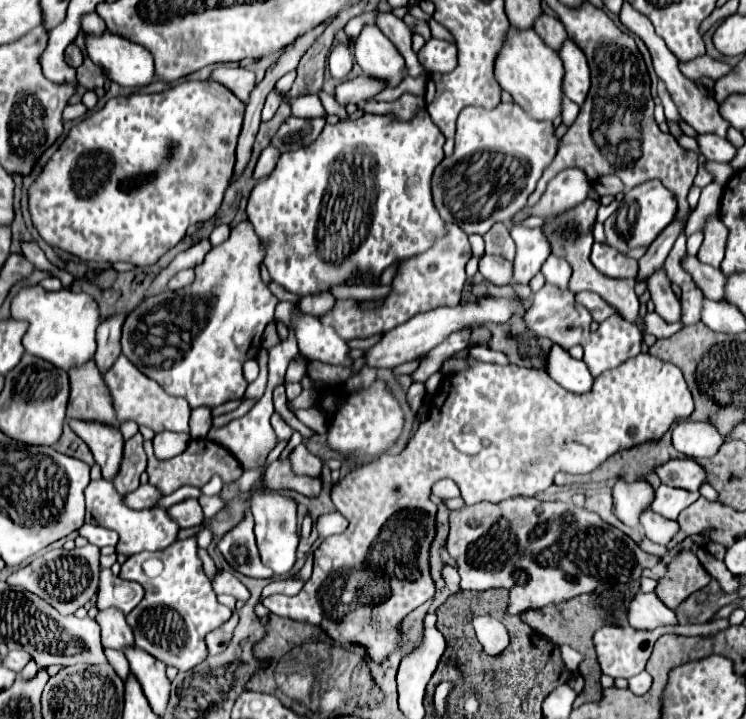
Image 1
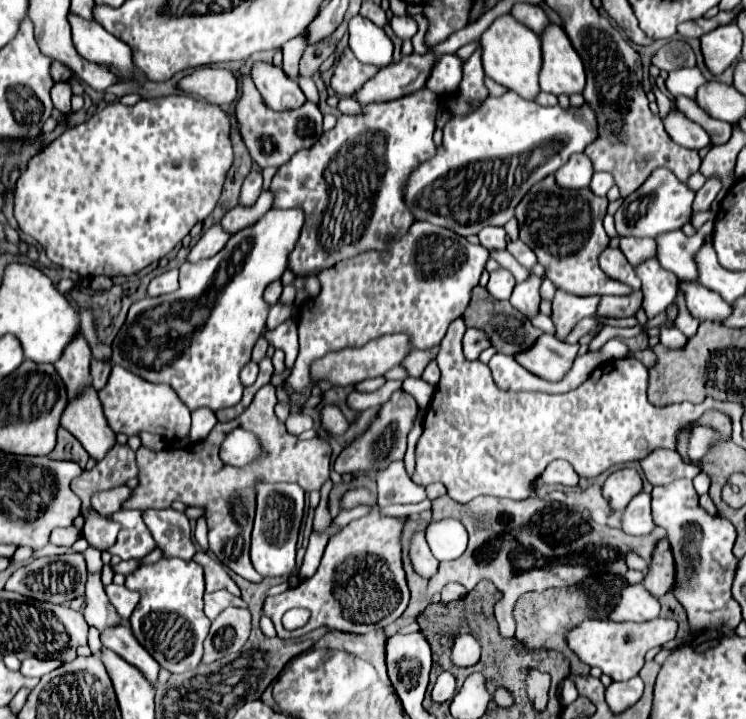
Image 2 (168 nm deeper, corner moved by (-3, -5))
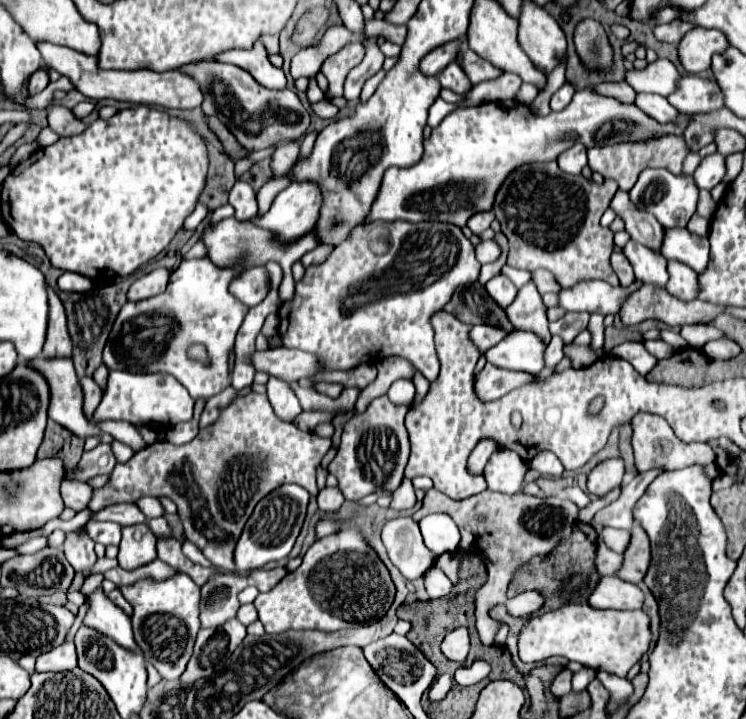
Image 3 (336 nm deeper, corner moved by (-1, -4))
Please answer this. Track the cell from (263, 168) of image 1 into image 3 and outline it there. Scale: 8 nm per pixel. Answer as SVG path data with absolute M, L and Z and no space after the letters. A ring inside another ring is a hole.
M237 180L229 192L229 204L235 208L237 220L251 220L257 214L257 194L251 184Z

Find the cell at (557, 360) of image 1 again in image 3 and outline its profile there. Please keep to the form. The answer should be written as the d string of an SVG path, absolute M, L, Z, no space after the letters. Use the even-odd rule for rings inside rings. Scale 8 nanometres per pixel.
M515 330L507 334L497 346L487 350L485 356L487 356L487 362L499 368L539 374L543 370L545 348L547 344L537 334Z

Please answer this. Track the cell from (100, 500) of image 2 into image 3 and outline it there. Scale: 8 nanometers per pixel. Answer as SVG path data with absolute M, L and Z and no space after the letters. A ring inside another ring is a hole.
M63 480L63 484L61 484L61 496L63 496L65 506L73 508L77 512L89 508L91 492L93 492L93 486L89 486L87 482L69 482L69 480Z

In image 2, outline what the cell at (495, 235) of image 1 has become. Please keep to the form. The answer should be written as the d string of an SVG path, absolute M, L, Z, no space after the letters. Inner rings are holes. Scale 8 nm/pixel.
M483 227L477 233L477 237L479 237L481 245L487 249L505 249L505 245L507 245L503 227Z

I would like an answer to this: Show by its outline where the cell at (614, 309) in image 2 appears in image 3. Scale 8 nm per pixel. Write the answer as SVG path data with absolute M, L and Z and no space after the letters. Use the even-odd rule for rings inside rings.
M641 286L639 290L631 292L627 296L627 300L621 302L621 308L619 308L619 316L621 316L621 322L625 326L635 326L643 320L661 320L665 322L667 326L683 326L683 324L699 324L703 318L711 316L711 318L717 318L721 314L725 314L729 306L719 306L719 304L709 304L709 302L703 302L703 300L693 300L693 302L683 302L675 296L671 296L667 290L653 290L651 286Z

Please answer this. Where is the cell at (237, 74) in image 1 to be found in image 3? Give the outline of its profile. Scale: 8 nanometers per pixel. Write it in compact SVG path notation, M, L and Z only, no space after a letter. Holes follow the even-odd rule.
M37 42L37 48L43 56L43 62L57 70L59 74L67 76L75 90L79 90L83 96L91 100L103 100L103 98L115 98L135 104L153 104L163 108L197 108L203 102L203 92L199 82L191 78L189 74L183 74L179 70L171 72L153 72L153 70L103 70L99 66L99 60L95 56L87 56L81 52L75 52L65 46L55 46L51 42Z

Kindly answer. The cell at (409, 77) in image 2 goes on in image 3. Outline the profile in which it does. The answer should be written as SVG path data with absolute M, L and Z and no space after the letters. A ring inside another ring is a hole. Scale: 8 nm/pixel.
M453 40L453 42L447 42L447 44L443 44L443 46L437 46L435 50L431 50L431 52L419 62L419 72L421 72L421 74L427 74L427 76L437 76L447 64L451 64L451 62L457 58L459 46L461 46L459 40Z

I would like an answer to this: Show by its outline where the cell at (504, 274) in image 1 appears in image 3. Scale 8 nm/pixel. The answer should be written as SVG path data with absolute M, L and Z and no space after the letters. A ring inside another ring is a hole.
M505 274L493 276L493 278L485 284L485 288L487 288L489 296L491 296L495 302L499 302L499 306L503 306L503 308L507 308L507 306L513 302L515 294L517 294L517 286L515 286Z

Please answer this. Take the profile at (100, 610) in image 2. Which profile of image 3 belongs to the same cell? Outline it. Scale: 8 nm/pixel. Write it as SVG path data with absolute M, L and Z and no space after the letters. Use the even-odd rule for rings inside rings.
M75 530L75 532L67 534L67 540L63 546L65 546L63 548L65 556L71 562L71 566L75 568L75 572L81 572L85 578L89 578L91 568L97 562L97 556L93 552L95 544L91 544L91 538L87 538L87 536L79 534L79 530Z

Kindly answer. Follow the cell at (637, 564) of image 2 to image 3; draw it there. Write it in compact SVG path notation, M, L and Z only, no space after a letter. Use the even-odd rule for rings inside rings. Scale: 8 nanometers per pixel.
M605 528L605 530L603 530L603 540L605 540L605 544L607 544L613 552L617 552L617 554L621 554L621 556L623 556L623 550L627 550L629 538L631 538L631 536L629 536L625 530L615 530L615 528Z

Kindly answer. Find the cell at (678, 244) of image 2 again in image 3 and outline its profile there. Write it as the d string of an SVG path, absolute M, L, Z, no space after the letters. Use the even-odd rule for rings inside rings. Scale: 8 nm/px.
M617 190L615 198L611 202L611 208L617 212L617 216L621 216L625 220L625 230L631 234L631 240L647 246L649 250L655 250L655 252L661 250L665 228L657 222L655 216L651 216L643 210L637 210L631 204L627 192Z

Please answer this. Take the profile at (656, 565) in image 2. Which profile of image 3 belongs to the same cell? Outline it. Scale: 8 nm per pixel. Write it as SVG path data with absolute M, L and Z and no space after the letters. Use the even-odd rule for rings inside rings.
M635 526L631 532L631 544L623 556L623 568L617 572L621 580L639 584L643 582L649 564L651 564L651 542L647 538L647 532L641 526Z

